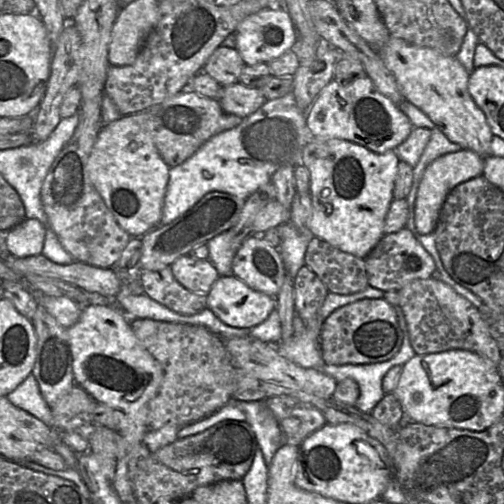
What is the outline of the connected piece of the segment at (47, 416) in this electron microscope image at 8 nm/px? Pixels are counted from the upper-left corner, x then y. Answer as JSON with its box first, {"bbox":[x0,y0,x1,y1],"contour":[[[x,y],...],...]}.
{"bbox":[6,374,52,427],"contour":[[[29,374],[6,397],[17,408],[28,412],[47,426],[52,427],[51,409],[42,397],[38,383],[32,374]]]}

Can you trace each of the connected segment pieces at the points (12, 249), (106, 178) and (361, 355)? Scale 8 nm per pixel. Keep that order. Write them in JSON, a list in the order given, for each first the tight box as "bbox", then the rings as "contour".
[{"bbox":[5,218,45,257],"contour":[[[25,218],[5,233],[8,252],[15,257],[40,255],[45,239],[45,229],[37,219]]]},{"bbox":[88,111,170,236],"contour":[[[141,111],[103,125],[88,158],[89,178],[131,236],[143,236],[160,224],[170,167],[161,158],[152,137],[152,117]]]},{"bbox":[320,298,403,364],"contour":[[[364,298],[336,309],[323,321],[320,350],[326,364],[380,363],[399,352],[403,338],[394,306],[384,298]]]}]

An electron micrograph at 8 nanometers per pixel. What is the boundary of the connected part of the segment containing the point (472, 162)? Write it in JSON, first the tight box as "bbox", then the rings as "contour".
{"bbox":[415,150,484,234],"contour":[[[460,150],[439,156],[424,170],[415,200],[415,226],[420,234],[433,234],[443,204],[458,184],[482,176],[484,158],[471,150]]]}

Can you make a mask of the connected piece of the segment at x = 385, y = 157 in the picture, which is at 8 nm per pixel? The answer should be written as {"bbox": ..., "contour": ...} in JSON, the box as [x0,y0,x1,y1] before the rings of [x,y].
{"bbox":[301,139,399,259],"contour":[[[313,139],[303,148],[301,163],[309,171],[309,193],[312,210],[306,228],[310,234],[339,250],[365,259],[384,234],[384,223],[393,198],[394,182],[399,158],[395,150],[375,153],[343,139]]]}

